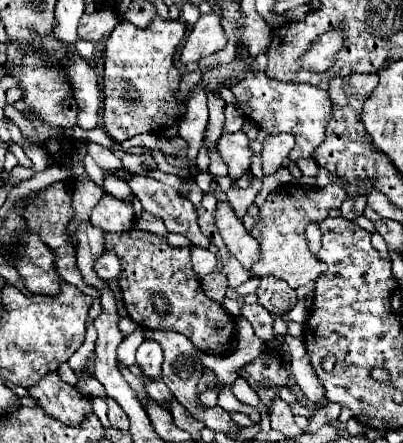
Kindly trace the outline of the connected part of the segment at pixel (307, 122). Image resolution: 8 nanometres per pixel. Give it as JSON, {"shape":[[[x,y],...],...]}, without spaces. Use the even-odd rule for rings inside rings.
{"shape":[[[248,55],[244,59],[248,63],[248,75],[240,79],[240,83],[232,83],[230,91],[236,97],[236,105],[244,111],[248,119],[252,119],[260,129],[268,131],[270,135],[276,133],[292,133],[296,137],[296,145],[292,149],[292,159],[308,159],[312,151],[324,139],[324,127],[330,115],[330,99],[328,93],[312,87],[310,83],[284,83],[278,79],[268,77],[264,71],[254,69],[254,57]]]}

